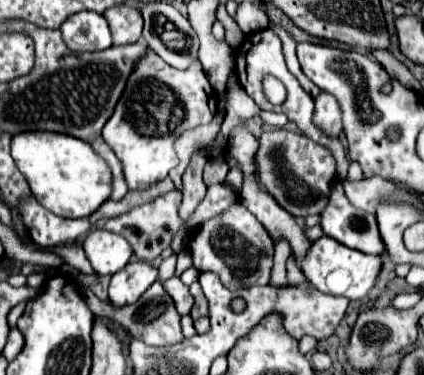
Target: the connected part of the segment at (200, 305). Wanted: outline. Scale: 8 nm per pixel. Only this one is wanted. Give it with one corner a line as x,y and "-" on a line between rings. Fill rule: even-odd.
192,284
192,286
190,286
190,292
192,292
192,296
194,296
194,306
192,306
190,316
192,316
194,320
198,320
198,318
202,318
202,316
208,316
208,300
206,300
200,284

